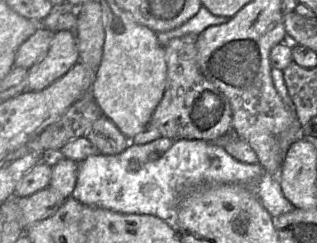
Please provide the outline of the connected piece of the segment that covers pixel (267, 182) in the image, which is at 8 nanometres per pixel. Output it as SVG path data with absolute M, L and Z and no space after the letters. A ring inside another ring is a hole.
M163 136L141 145L131 143L120 154L88 156L78 164L77 181L71 197L89 206L122 214L150 214L172 222L178 200L184 192L214 183L251 187L273 218L295 209L283 195L278 175L271 175L259 163L240 162L212 141L175 141ZM157 153L164 154L159 156Z

